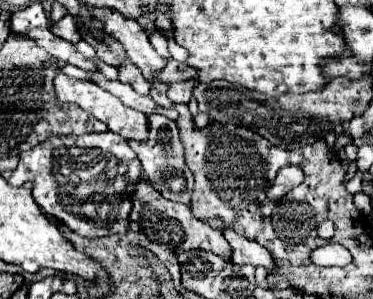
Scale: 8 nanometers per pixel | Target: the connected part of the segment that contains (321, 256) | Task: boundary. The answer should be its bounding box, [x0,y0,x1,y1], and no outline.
[311,243,353,266]

